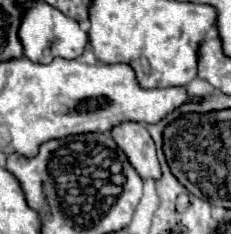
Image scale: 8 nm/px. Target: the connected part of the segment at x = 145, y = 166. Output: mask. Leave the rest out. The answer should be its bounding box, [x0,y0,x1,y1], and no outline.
[111,124,161,180]

